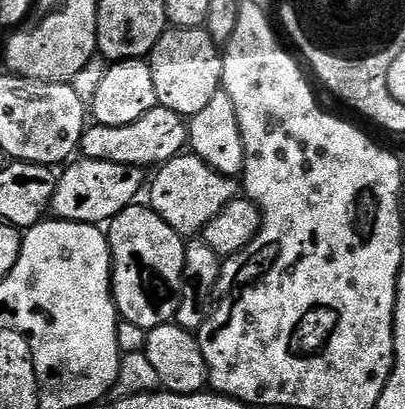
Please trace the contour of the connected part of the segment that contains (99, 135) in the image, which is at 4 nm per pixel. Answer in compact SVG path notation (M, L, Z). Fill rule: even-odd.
M153 107L140 121L132 125L100 125L94 123L82 132L78 151L83 159L112 161L120 165L132 165L143 169L166 163L183 154L188 147L188 123L183 116L167 107ZM154 163L154 164L153 164ZM151 166L151 167L150 167Z

